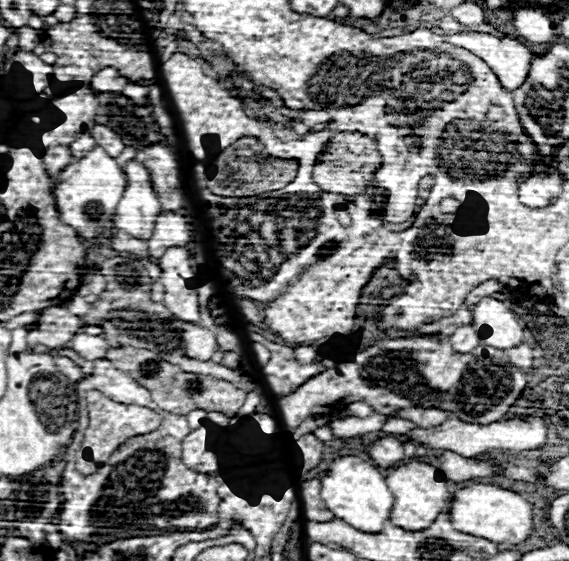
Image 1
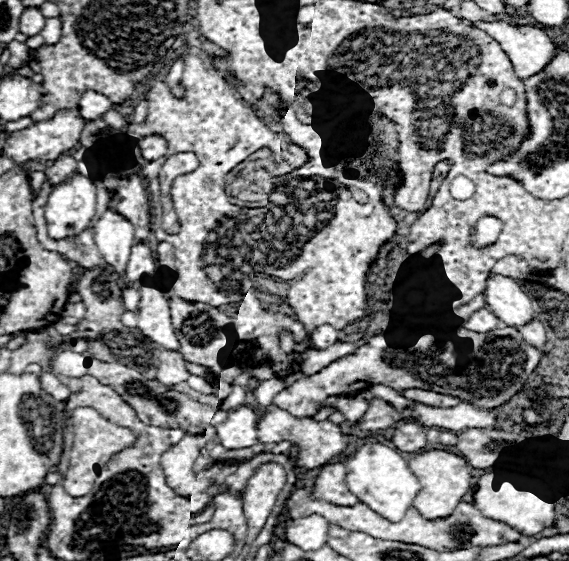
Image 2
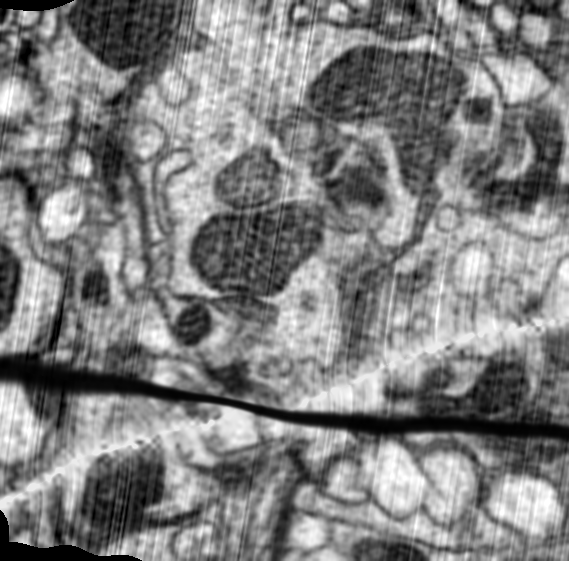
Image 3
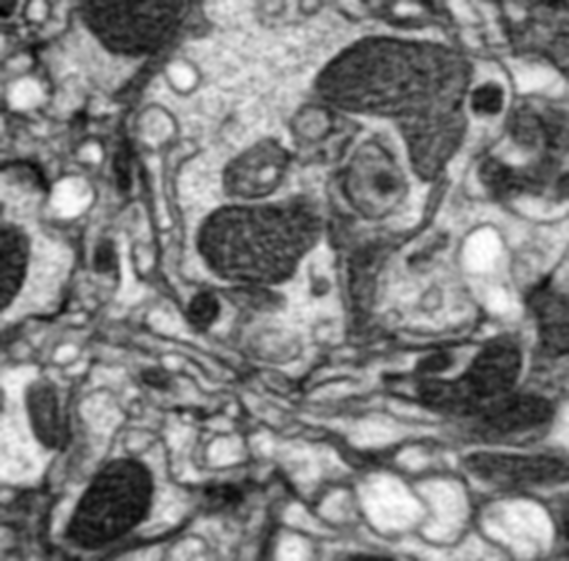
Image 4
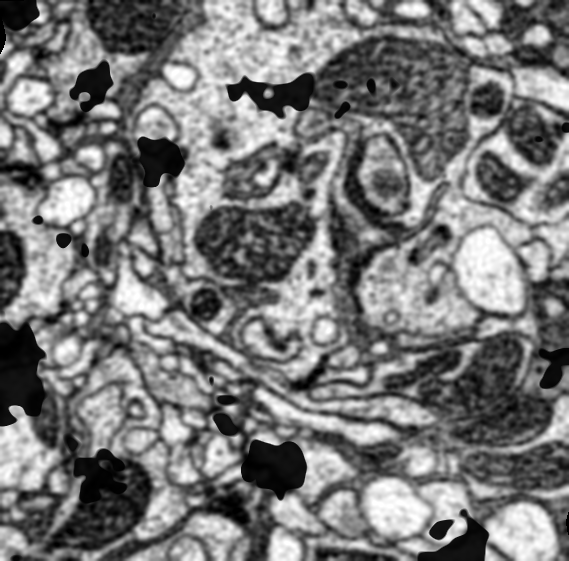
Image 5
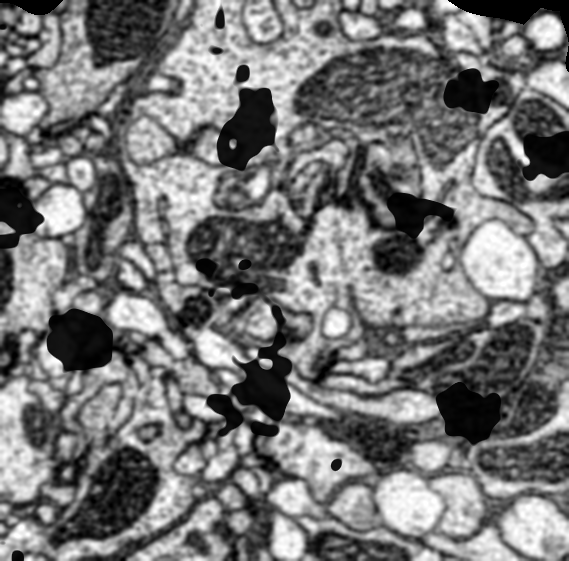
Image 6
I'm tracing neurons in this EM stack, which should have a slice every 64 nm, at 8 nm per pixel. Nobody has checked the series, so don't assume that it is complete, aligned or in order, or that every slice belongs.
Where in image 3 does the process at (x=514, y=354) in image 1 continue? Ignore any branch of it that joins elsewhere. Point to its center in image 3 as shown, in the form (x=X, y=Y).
(x=535, y=353)

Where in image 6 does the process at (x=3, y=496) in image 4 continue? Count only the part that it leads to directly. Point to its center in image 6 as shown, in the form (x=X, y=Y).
(x=0, y=512)

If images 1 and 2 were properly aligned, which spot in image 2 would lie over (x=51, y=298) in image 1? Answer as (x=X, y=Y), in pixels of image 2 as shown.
(x=36, y=316)

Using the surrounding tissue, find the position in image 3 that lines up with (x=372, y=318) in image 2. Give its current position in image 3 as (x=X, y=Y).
(x=359, y=359)

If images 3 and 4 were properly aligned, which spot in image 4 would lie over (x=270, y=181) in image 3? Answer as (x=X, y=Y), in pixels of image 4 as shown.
(x=279, y=169)

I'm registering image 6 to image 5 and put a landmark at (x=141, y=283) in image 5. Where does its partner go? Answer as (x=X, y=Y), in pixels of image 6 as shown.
(x=131, y=292)

